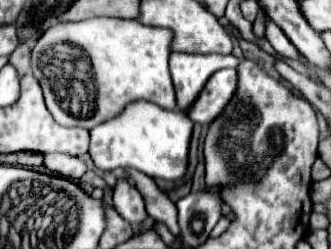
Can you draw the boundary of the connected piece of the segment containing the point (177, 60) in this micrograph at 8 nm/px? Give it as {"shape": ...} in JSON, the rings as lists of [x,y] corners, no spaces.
{"shape":[[[173,53],[169,59],[171,77],[177,93],[177,107],[189,111],[203,91],[207,79],[225,67],[237,67],[239,59],[235,55],[185,55]]]}

